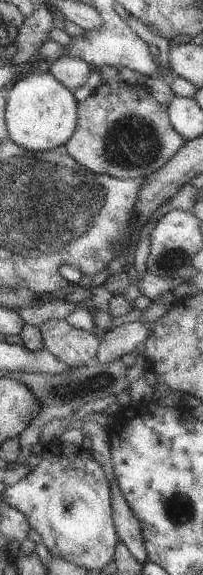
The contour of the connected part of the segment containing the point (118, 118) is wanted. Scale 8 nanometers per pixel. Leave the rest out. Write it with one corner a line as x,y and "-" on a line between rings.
118,80
103,81
93,94
78,103
77,125
65,146
68,154
89,171
124,180
158,172
186,143
174,130
168,107
159,103
148,87

